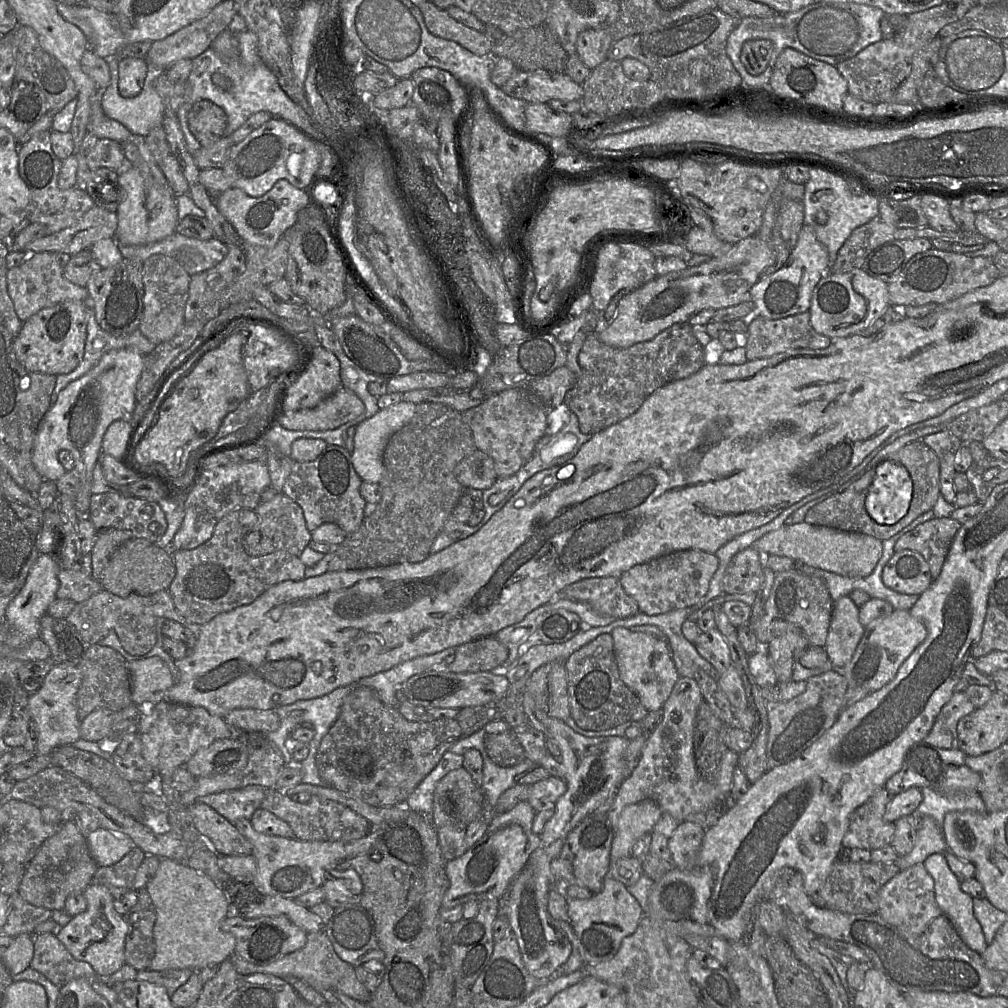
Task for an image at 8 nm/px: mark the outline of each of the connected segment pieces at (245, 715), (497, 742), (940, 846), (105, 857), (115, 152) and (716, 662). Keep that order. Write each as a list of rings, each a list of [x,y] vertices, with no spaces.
[[[233,709],[222,718],[227,725],[242,731],[260,731],[268,733],[277,730],[280,726],[279,717],[273,709]]]
[[[511,729],[498,734],[486,734],[484,748],[497,766],[511,767],[526,759],[525,750]]]
[[[922,816],[923,826],[917,831],[915,845],[911,852],[904,856],[898,856],[896,865],[900,870],[905,870],[918,863],[924,863],[932,854],[944,853],[947,845],[941,828],[931,816]]]
[[[103,827],[86,838],[93,859],[101,867],[116,864],[135,847],[130,838],[117,835]]]
[[[100,139],[95,147],[85,156],[90,170],[108,168],[121,172],[127,166],[122,145],[114,140]]]
[[[717,628],[702,632],[694,645],[699,654],[713,666],[717,676],[731,666],[727,641]]]

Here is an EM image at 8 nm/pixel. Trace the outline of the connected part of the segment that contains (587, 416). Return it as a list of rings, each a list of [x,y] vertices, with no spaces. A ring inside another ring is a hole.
[[[678,323],[663,330],[651,340],[628,348],[605,345],[599,340],[597,333],[591,333],[578,355],[578,363],[581,368],[580,377],[566,393],[564,403],[578,418],[581,433],[594,435],[635,413],[647,397],[659,388],[698,372],[705,365],[705,353],[704,347],[694,335],[694,328],[689,323]]]

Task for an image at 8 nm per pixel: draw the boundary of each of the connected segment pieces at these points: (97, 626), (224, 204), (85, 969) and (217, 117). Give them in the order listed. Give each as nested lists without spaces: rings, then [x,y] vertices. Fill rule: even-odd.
[[[105,589],[76,604],[67,617],[67,620],[90,645],[98,644],[108,636],[110,631],[114,631],[122,647],[133,656],[145,655],[154,648],[157,641],[156,619],[150,596],[131,594],[122,598]]]
[[[286,179],[277,181],[270,191],[260,197],[251,197],[242,189],[232,187],[213,199],[241,241],[264,247],[275,246],[284,232],[297,221],[299,211],[314,202],[307,189],[298,189]]]
[[[49,932],[34,936],[33,943],[30,967],[57,987],[61,988],[73,979],[84,978],[92,982],[98,978],[94,968],[89,963],[76,960],[55,934]]]
[[[205,99],[195,102],[188,114],[189,129],[202,147],[211,146],[219,141],[227,123],[225,111]]]

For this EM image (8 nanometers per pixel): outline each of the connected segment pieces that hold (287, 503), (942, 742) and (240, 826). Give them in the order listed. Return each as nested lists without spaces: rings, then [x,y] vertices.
[[[283,493],[261,501],[255,511],[259,516],[261,537],[269,539],[274,550],[283,550],[299,557],[312,540],[303,510]]]
[[[964,692],[953,693],[950,700],[942,707],[923,741],[938,748],[958,749],[958,722],[975,709],[976,707]]]
[[[246,818],[238,819],[234,826],[252,844],[252,855],[257,862],[252,882],[261,895],[294,899],[321,887],[330,869],[347,858],[346,843],[341,841],[304,841],[263,834],[257,832]]]

